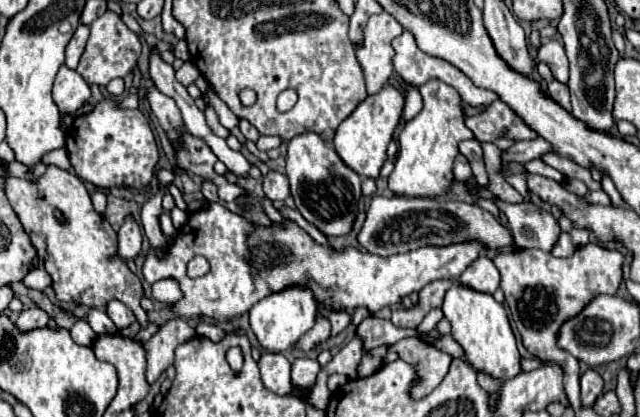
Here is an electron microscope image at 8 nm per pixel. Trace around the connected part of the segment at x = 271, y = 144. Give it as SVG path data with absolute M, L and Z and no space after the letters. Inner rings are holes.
M260 136L260 140L256 142L256 146L266 152L266 150L272 150L272 148L278 148L282 142L284 140L280 136Z

